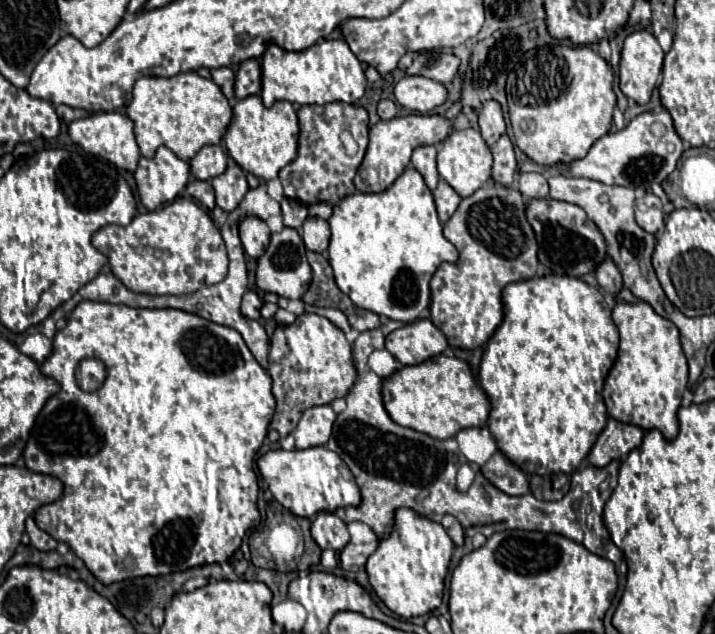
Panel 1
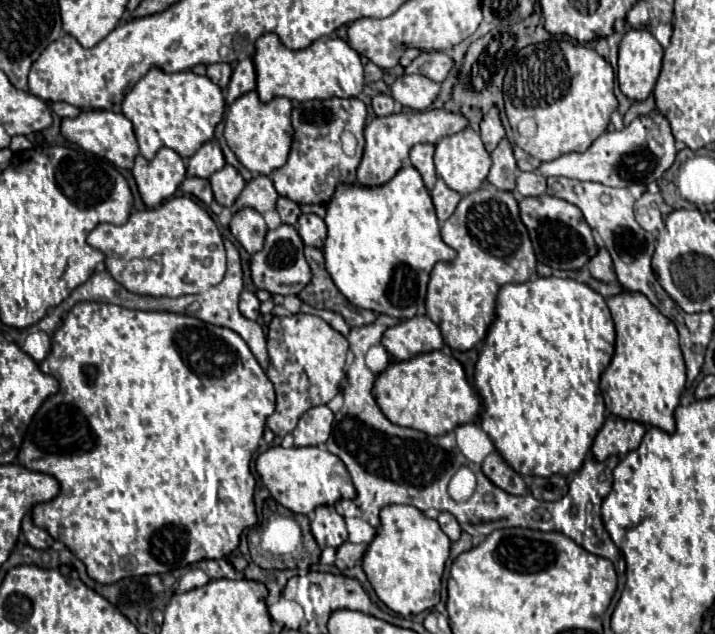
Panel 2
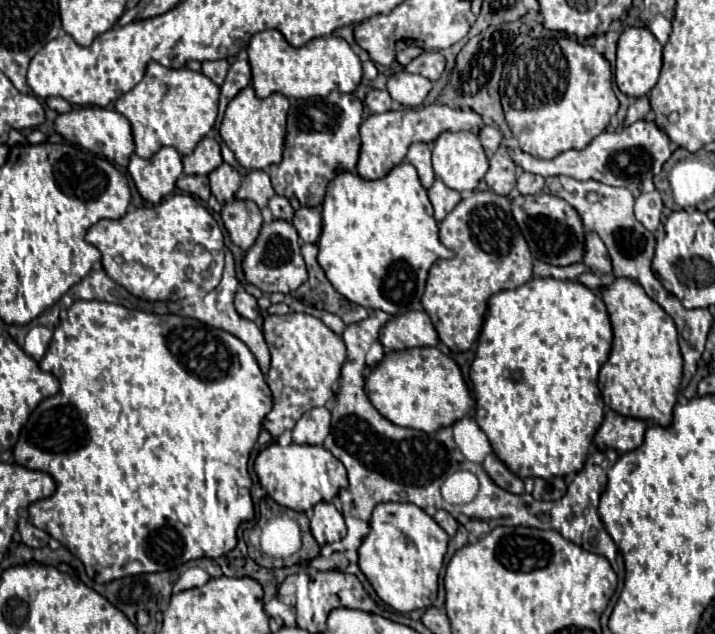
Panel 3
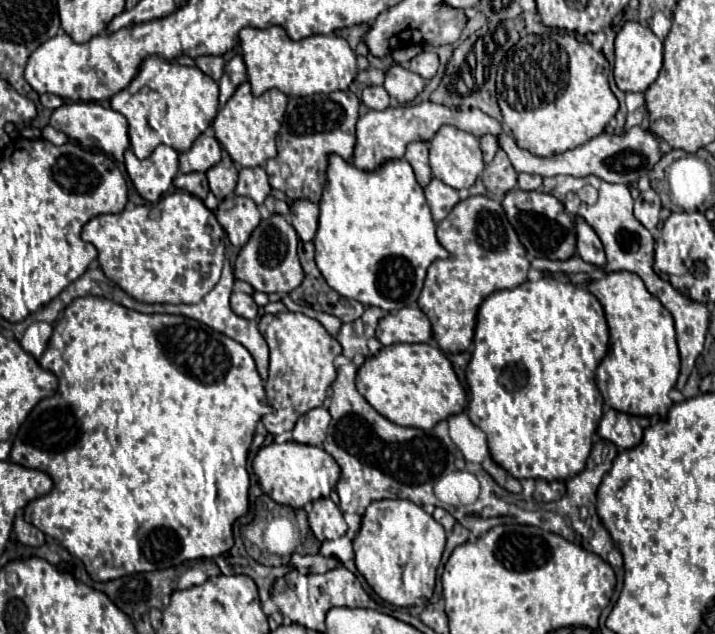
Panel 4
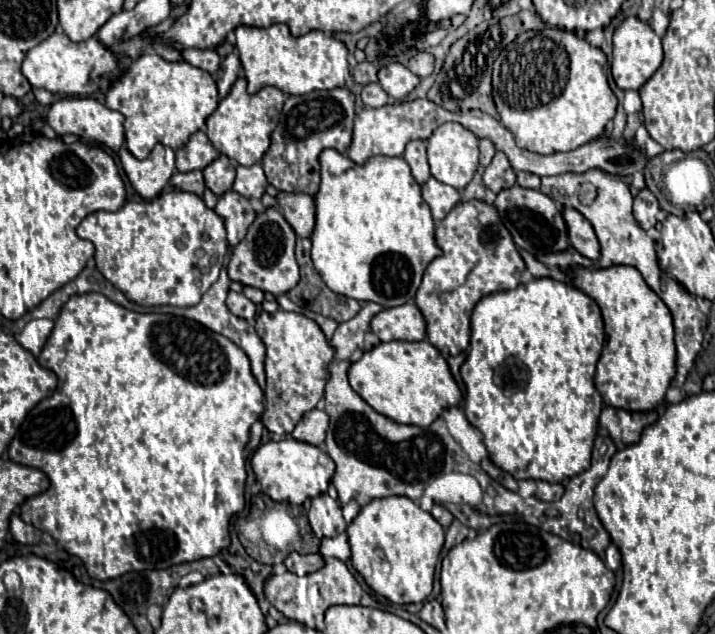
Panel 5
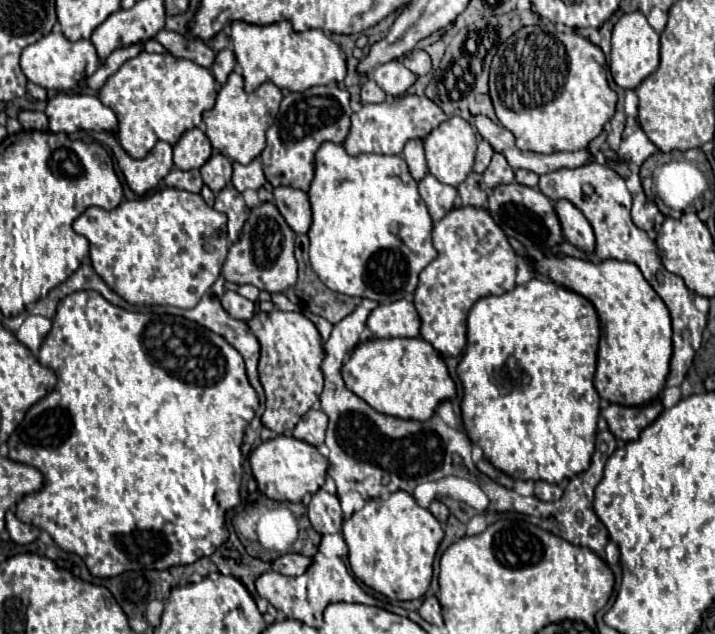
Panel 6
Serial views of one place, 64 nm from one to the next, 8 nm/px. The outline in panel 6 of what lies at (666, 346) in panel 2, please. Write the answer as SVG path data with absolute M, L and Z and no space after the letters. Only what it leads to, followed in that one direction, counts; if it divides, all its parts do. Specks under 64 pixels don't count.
M544 256L534 264L536 276L554 280L566 290L588 298L600 318L602 338L594 386L610 404L644 406L656 400L670 374L672 360L672 324L662 298L644 280L640 268L632 262L584 262L578 258Z

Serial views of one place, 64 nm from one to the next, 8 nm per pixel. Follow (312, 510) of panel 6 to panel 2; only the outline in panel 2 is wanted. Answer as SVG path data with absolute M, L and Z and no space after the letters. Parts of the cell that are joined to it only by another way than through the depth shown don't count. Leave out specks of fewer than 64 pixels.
M318 506L310 526L312 526L312 534L320 548L326 548L326 546L338 548L348 538L344 518L336 512L334 506Z

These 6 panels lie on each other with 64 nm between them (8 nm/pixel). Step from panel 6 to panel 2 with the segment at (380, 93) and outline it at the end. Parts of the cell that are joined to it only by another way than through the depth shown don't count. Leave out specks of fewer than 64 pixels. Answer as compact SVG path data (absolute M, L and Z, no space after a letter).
M378 94L372 98L372 108L376 116L390 116L394 112L394 100L386 94Z

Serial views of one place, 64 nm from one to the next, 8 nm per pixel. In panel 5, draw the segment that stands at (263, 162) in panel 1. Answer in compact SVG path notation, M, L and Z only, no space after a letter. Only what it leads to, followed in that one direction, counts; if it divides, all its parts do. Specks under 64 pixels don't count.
M238 78L230 90L230 94L220 100L216 112L206 120L206 134L212 140L212 144L218 148L218 152L226 154L228 158L236 160L240 166L252 166L262 162L264 154L270 148L270 136L280 120L282 106L286 96L272 86L262 88L258 94L246 92L246 78Z

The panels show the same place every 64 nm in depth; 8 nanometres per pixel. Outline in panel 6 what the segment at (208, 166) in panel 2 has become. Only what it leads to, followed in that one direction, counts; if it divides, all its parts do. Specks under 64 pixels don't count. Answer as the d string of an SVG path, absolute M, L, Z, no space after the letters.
M188 130L174 146L174 166L178 170L192 170L202 168L212 156L212 144L208 142L208 136L200 130Z

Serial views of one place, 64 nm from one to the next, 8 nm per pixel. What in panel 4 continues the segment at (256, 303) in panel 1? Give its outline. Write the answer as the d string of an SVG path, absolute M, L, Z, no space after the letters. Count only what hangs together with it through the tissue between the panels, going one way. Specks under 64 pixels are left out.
M234 292L232 298L230 298L230 304L232 304L232 310L242 316L242 318L248 318L248 320L254 320L258 316L258 306L256 302L252 300L250 294L244 294L244 292Z

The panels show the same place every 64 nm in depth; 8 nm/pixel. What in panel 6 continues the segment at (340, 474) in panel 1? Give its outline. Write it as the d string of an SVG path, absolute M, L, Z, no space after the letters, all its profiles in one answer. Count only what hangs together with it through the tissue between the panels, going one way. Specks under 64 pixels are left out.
M278 436L262 442L250 454L250 466L258 482L258 490L278 502L302 502L306 494L316 494L324 486L328 472L328 458L324 458L312 444L296 440L294 436Z

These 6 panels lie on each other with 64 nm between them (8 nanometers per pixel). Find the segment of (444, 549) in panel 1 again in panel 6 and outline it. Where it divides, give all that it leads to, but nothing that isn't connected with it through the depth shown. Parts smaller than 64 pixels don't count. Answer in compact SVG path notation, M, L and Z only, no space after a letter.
M400 490L388 500L368 500L350 520L344 520L342 534L348 544L350 568L366 586L398 602L416 600L428 592L432 564L444 532L430 510L418 506L410 494Z

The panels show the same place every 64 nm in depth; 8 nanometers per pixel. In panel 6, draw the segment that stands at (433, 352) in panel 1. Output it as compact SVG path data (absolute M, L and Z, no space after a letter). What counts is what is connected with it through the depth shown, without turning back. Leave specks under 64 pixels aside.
M400 300L372 310L368 316L368 328L378 338L418 338L420 316L412 302Z

